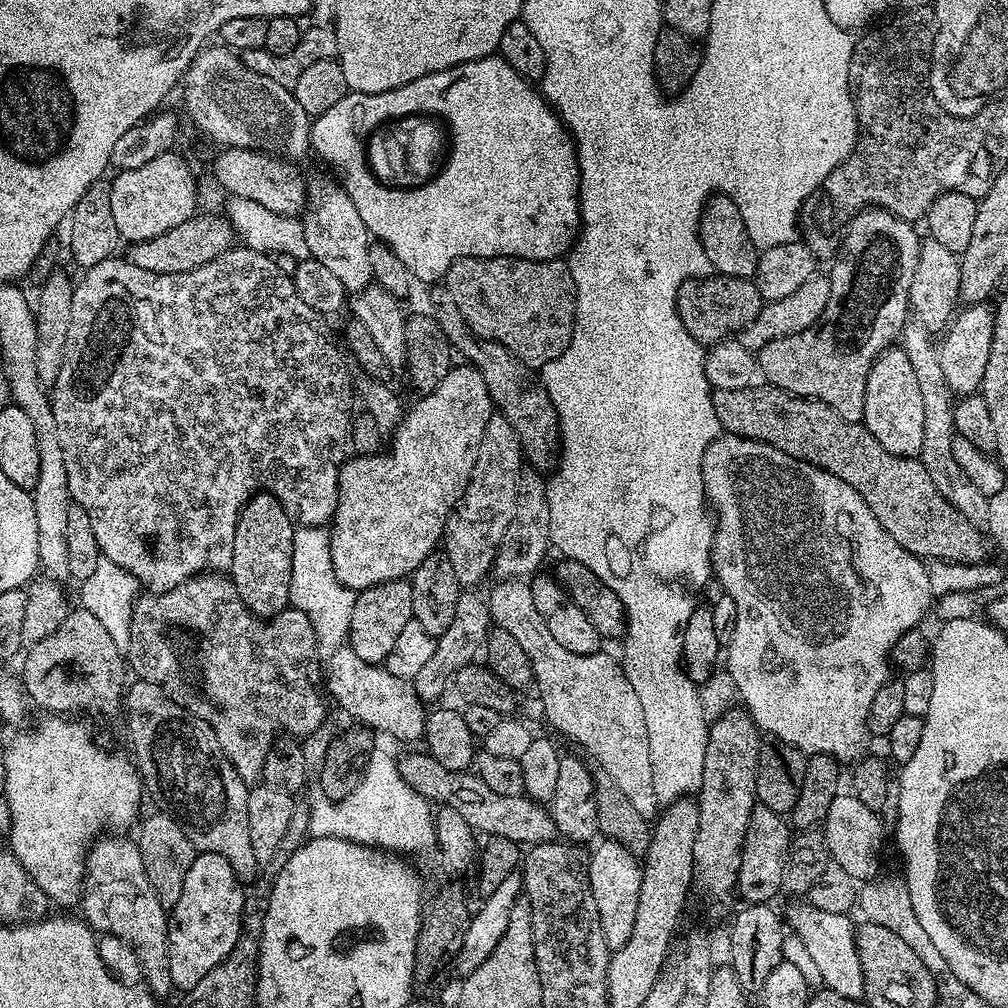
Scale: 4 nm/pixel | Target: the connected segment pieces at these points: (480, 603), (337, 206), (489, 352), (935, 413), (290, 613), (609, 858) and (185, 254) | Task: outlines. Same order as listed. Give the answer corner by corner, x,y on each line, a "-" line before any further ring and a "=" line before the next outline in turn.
476,590
461,591
453,621
438,637
438,643
430,662
426,662
426,666
422,666
422,670
418,670
414,678
416,692
421,700
425,702
436,700
447,688
450,688
456,672
473,663
479,657
477,656
479,652
481,655
483,648
487,645
488,632
491,627
492,619
487,599
476,593
=
343,187
328,188
303,213
304,237
308,247
307,255
320,260
342,282
345,291
350,294
360,292
373,283
370,270
370,233
366,222
362,222
354,202
345,193
=
437,282
431,285
429,292
432,292
428,296
429,302
432,303
433,309
431,308
431,311
434,313
436,321
440,323
440,329
446,334
453,353
457,357
463,358
482,374
495,411
504,416
506,422
510,422
510,426
514,426
514,434
520,439
523,459
527,463
529,460
538,471
545,472
545,474
551,473
560,463
560,416
554,410
554,402
550,402
550,394
545,390
544,381
540,379
537,369
530,367
526,362
522,362
513,352
506,350
506,346
502,346
493,340
482,340
473,334
466,318
462,318
462,310
458,310
454,298
450,298
450,294
443,283
=
915,318
909,319
902,333
902,347
906,358
910,358
910,366
914,366
914,375
918,381
918,391
922,393
922,450
919,460
922,466
926,466
926,474
930,474
930,482
938,486
938,494
958,510
958,514
977,526
987,525
988,522
988,496
982,494
976,486
958,467
954,459
954,438
956,427
954,426
954,394
946,382
942,362
940,361
940,349
933,333
926,330
=
201,574
199,576
191,576
189,580
186,582
182,582
178,586
174,586
173,589
166,590
165,592
158,592
155,594
144,594
136,600
133,610
132,610
132,617
129,622
129,640
126,647
126,664
129,669
132,668
136,671
135,675
139,677
139,679
145,680
146,682
154,682
158,685
165,693
168,695
171,700
175,704
181,704
183,708
187,708
192,715
198,717
200,720
206,720
208,724
216,731
216,737
218,738
218,742
222,746
222,750
224,751
224,756
227,758
230,763
232,763
235,768
238,770
238,774
244,779
246,782
256,782
261,779
260,771
264,768
264,763
268,760
268,751
272,748
272,743
276,740
276,735
279,732
289,732
289,737
292,738
307,738
312,735
314,732
321,731
322,725
320,724
324,720
324,700
325,697
322,695
320,697
320,692
316,689
316,684
312,681
312,663
318,660
318,649
316,647
316,635
314,634
314,626
310,626
310,618
306,618
306,614
302,614
302,610
298,610
294,607
286,607
283,608
281,612
278,613
277,616
269,616
267,618
262,616
255,616
250,609
246,606
246,602
242,602
242,598
238,594
238,590
234,585
232,585
231,579
227,575
224,574
=
604,838
596,846
596,849
591,849
588,861
590,886
594,890
594,902
598,902
598,918
602,918
602,930
606,934
606,942
609,949
615,950
626,946
630,930
634,930
642,864
629,848
622,846
616,840
=
197,214
191,216
182,226
174,226
174,230
166,230
166,234
158,234
158,238
138,240
131,245
130,259
134,266
142,266
142,270
154,270
154,274
182,274
190,270
198,270
198,266
206,266
214,258
228,251
234,244
234,227
230,219
220,214

